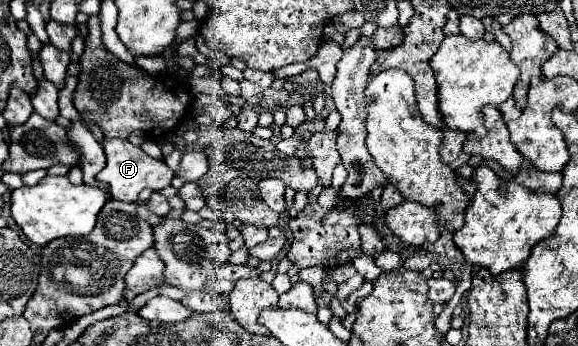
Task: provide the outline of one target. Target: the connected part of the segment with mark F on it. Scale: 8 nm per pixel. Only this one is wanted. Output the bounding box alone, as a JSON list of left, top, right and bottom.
[98,140,174,202]

